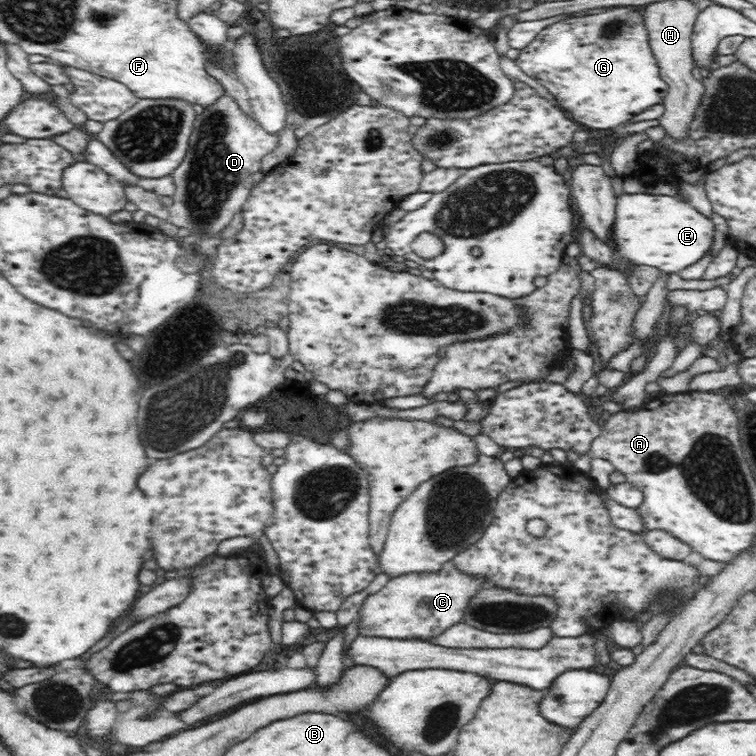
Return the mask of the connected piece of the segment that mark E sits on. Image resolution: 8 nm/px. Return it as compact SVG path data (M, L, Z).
M621 194L616 204L616 238L624 246L626 258L632 264L654 266L666 274L678 274L680 270L696 264L712 246L714 224L704 214L696 212L689 202L678 197L656 194Z

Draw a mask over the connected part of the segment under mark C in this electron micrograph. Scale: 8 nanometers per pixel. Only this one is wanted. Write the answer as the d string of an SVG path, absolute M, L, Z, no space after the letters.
M452 561L446 562L436 573L400 574L364 600L358 612L358 634L397 640L430 640L462 622L469 600L484 584L486 582L481 577L460 573Z

